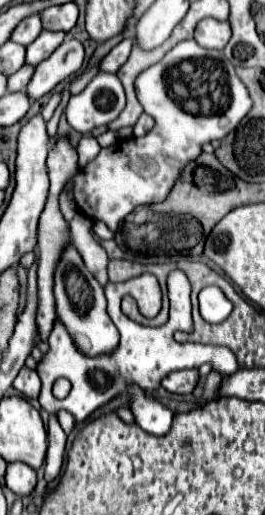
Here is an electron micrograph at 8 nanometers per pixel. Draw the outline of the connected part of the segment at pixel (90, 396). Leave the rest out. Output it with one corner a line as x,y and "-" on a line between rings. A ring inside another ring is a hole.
144,273
134,279
128,279
124,283
106,283
104,287
106,299
108,299
108,315
112,323
116,325
120,333
120,343
110,355
100,357
86,357
80,351
76,351
76,345
72,343
72,337
68,337
68,331
62,327
60,319
56,319
52,335
48,337
50,351
44,355
44,359
38,363
38,375
42,379
42,391
40,391
40,405
48,413
56,413
60,409
66,409
74,415
78,423
86,421
96,409
118,397
120,393
128,391
130,385
138,385
142,391
156,391
160,389
160,383
166,375
180,371
180,369
194,369
202,363
212,363
212,368
222,374
230,375
239,369
234,353
223,346
200,345
200,343
178,343
174,341
172,333
164,329
150,329
144,325
138,325
136,321
128,319
120,311
120,299
124,295
132,295
138,299
138,303
148,303
148,297
160,297
160,285
154,275
-
58,377
66,377
72,383
72,391
66,399
56,399
52,395
52,383

